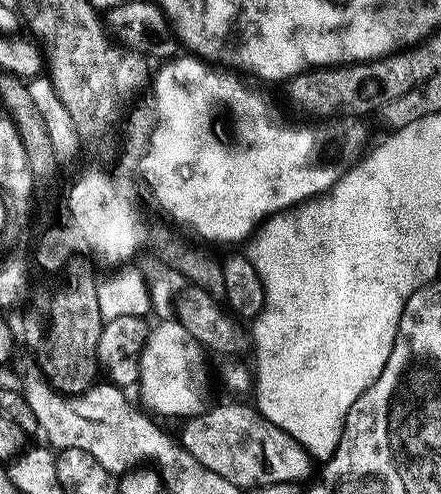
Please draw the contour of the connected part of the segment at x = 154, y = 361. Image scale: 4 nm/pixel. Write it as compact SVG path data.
M168 318L168 321L160 323L147 333L145 348L141 352L140 372L136 393L140 398L139 405L153 415L164 414L166 416L183 416L189 418L199 416L209 409L212 404L208 401L208 376L204 364L204 349L198 344L191 334L184 329L184 326Z

